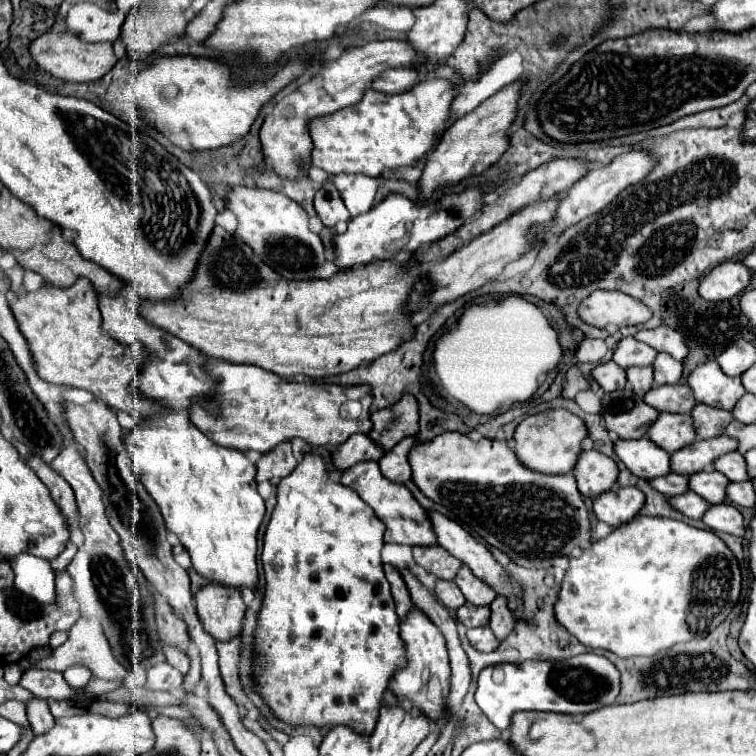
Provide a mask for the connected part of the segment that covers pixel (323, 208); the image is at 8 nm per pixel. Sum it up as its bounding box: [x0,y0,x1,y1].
[315,180,349,226]

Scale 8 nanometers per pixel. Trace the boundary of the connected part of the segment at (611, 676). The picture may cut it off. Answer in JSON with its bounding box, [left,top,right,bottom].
[475,652,621,738]

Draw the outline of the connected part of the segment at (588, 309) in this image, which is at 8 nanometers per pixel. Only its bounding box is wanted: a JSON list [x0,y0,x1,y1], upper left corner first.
[579,290,651,328]

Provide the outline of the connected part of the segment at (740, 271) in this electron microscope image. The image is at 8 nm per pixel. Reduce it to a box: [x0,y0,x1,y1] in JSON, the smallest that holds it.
[699,260,753,302]

